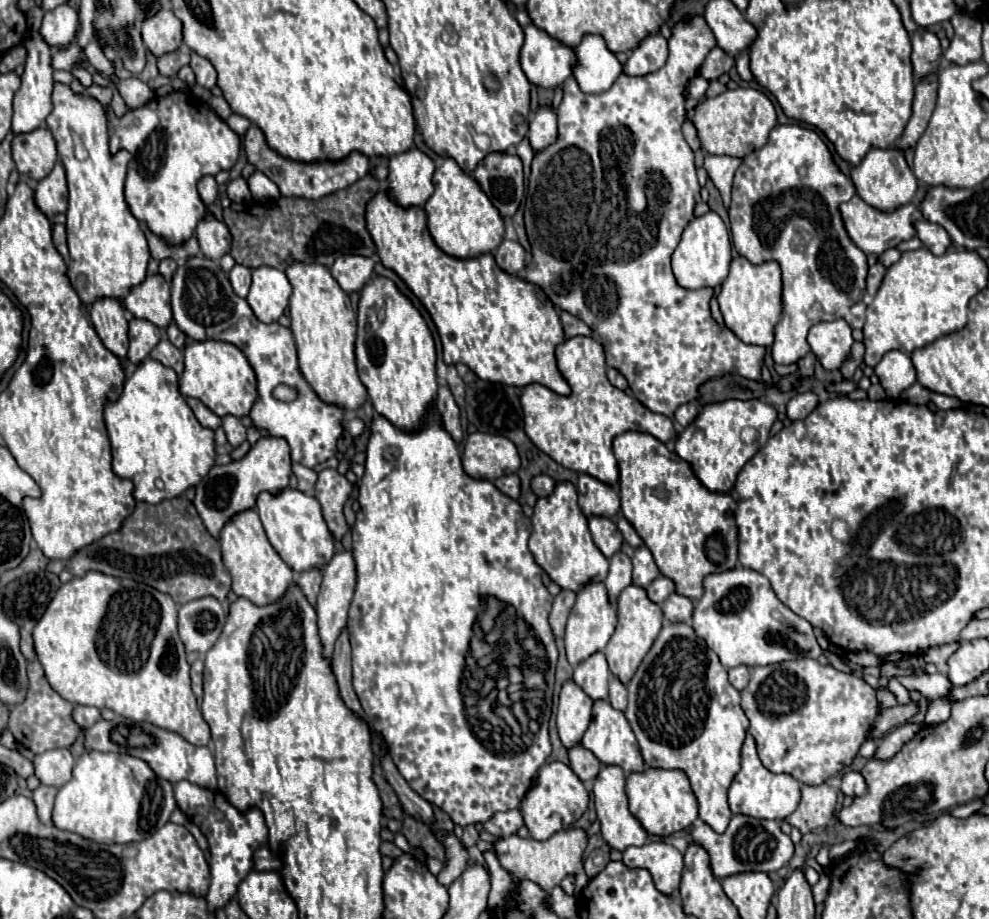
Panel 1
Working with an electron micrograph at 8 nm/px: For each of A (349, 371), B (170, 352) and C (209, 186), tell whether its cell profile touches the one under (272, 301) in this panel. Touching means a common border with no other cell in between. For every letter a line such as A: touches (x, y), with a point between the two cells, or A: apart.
A: touches (292, 289)
B: apart
C: apart

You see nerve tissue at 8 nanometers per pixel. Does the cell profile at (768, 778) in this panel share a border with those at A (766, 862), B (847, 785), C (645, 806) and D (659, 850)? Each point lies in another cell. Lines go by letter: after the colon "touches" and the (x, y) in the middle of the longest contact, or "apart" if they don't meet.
A: touches (756, 817)
B: apart
C: apart
D: apart

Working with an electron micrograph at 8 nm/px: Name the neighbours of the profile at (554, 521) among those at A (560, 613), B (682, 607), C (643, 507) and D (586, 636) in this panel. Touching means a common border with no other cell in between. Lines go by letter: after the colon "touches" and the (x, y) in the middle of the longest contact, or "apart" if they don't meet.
A: touches (569, 589)
B: apart
C: apart
D: touches (588, 583)

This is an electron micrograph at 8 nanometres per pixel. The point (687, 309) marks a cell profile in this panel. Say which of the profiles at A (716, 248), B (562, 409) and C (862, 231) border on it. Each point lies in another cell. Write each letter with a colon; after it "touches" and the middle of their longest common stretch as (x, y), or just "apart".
A: touches (672, 269)
B: touches (650, 409)
C: apart

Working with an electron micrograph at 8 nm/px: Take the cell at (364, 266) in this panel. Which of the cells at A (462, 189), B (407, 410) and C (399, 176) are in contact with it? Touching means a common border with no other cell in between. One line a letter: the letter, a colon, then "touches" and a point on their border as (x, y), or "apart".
A: apart
B: touches (366, 281)
C: apart

